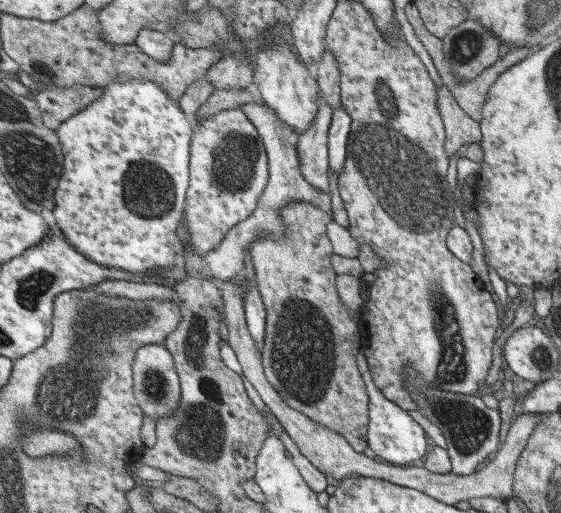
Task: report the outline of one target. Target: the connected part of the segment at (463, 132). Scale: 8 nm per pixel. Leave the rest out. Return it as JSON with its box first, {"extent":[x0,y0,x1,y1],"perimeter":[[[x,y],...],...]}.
{"extent":[437,86,479,156],"perimeter":[[[441,86],[437,89],[437,106],[440,107],[443,127],[447,133],[445,141],[449,147],[445,147],[445,151],[449,156],[453,155],[459,146],[479,143],[479,124],[457,106],[447,87]]]}

